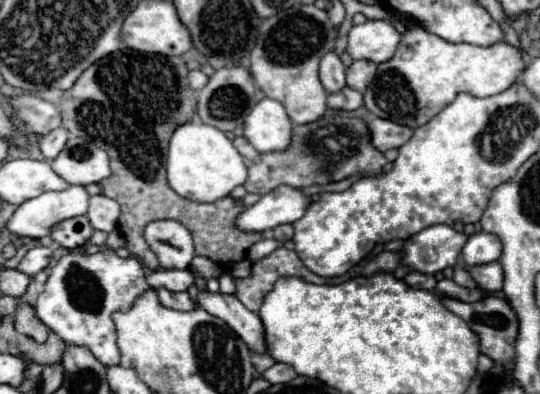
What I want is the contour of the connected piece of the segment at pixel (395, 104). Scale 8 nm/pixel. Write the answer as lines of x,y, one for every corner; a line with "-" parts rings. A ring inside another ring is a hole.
418,26
404,32
394,58
378,64
376,78
364,92
364,106
374,116
418,128
446,108
456,94
468,92
480,98
500,94
518,80
522,70
520,50
506,42
498,42
490,48
452,44

